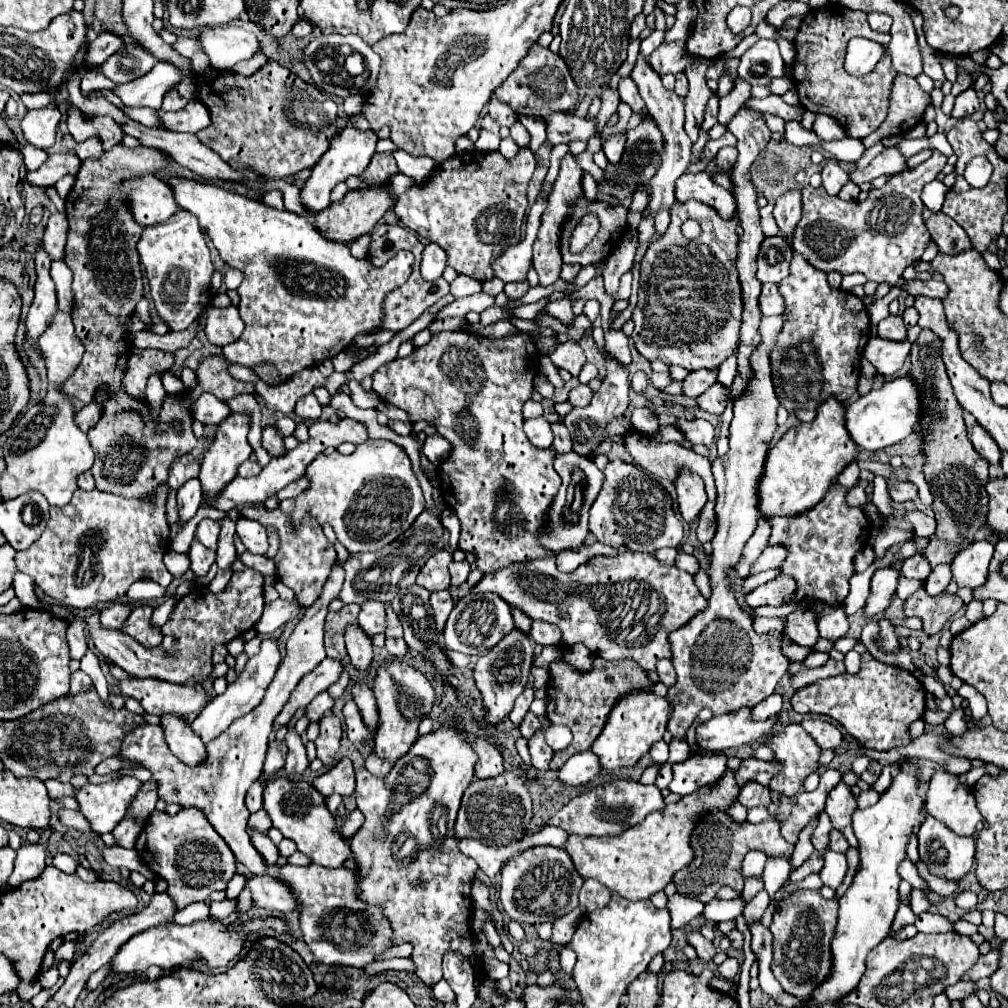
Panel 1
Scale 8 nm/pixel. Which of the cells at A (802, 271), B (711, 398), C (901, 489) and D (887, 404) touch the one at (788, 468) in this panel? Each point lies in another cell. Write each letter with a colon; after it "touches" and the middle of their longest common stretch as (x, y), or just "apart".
A: touches (828, 398)
B: apart
C: apart
D: touches (847, 431)

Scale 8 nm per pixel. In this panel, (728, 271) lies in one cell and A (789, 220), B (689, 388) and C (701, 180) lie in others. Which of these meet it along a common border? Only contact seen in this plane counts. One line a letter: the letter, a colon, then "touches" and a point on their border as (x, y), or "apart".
A: apart
B: touches (703, 368)
C: touches (709, 206)

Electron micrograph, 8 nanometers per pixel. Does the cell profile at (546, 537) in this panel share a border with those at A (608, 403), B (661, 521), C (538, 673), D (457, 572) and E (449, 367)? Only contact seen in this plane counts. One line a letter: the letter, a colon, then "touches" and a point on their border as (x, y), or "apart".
A: touches (578, 454)
B: touches (593, 502)
C: apart
D: apart
E: touches (549, 506)

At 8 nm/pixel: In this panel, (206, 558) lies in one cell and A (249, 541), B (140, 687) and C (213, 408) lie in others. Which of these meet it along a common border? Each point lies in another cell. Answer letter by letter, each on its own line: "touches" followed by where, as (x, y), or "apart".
A: apart
B: apart
C: apart

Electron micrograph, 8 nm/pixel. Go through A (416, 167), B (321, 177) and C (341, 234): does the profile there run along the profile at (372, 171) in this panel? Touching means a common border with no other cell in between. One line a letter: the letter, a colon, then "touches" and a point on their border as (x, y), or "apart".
A: touches (395, 161)
B: touches (363, 171)
C: touches (374, 186)

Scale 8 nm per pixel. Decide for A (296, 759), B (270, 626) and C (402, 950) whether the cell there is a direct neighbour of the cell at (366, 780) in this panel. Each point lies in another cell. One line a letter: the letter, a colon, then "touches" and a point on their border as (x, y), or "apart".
A: apart
B: apart
C: touches (409, 944)

